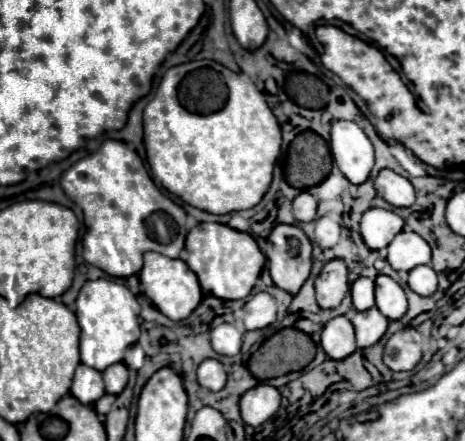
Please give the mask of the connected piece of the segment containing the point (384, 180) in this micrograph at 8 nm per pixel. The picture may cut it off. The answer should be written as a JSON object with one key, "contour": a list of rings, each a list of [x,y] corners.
{"contour":[[[382,169],[374,181],[374,187],[376,187],[378,195],[394,207],[412,207],[414,205],[412,183],[392,169]]]}

